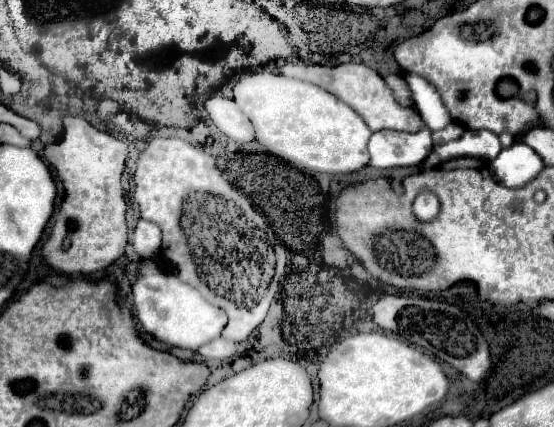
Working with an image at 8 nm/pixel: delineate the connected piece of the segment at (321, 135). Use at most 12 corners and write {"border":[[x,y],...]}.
{"border":[[247,73],[257,141],[319,173],[369,165],[373,131],[313,83]]}

